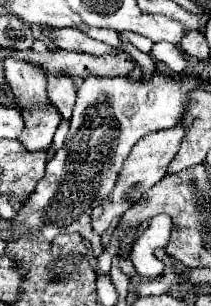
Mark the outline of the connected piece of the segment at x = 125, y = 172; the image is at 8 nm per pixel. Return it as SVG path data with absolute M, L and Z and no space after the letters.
M182 125L180 127L172 127L172 129L164 129L164 131L156 131L156 133L146 135L144 139L140 139L132 147L126 163L122 165L122 171L118 175L118 183L114 185L114 191L106 199L102 199L102 207L104 207L102 217L98 221L92 221L92 227L94 227L94 231L98 235L102 235L110 227L110 223L114 219L122 217L132 207L132 203L142 197L144 191L148 191L154 183L158 183L166 175L166 167L174 159L174 155L178 153L178 147L180 147L180 141L184 137L184 131L186 129Z

